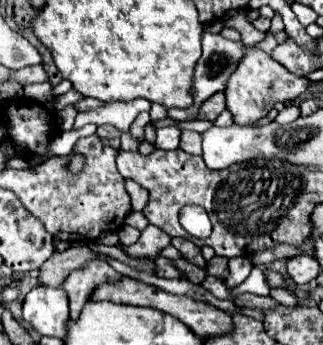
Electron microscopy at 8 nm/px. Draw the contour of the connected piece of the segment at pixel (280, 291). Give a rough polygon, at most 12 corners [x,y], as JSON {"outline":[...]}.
{"outline":[[271,288],[271,296],[283,306],[297,306],[297,298],[285,288]]}

